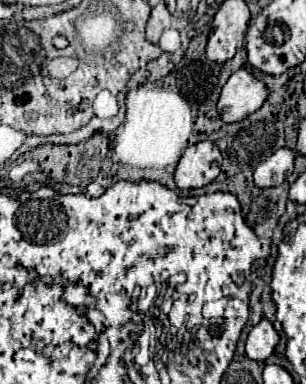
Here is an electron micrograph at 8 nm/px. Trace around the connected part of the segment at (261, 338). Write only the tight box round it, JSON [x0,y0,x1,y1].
[246,319,278,361]

